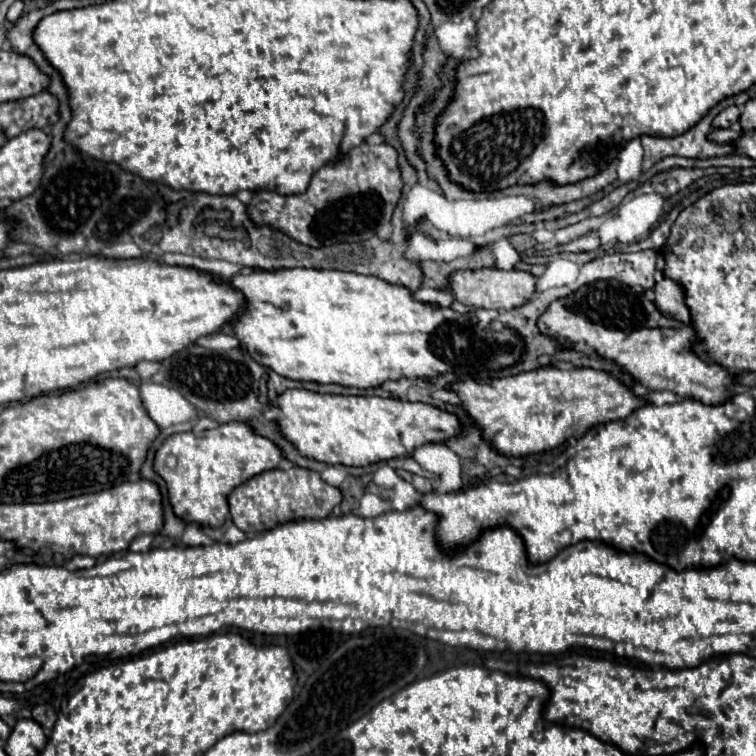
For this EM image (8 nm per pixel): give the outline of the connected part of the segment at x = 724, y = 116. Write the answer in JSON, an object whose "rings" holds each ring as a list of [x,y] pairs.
{"rings":[[[728,106],[712,120],[712,128],[730,128],[732,124],[738,122],[738,116],[740,116],[738,108],[736,106]]]}

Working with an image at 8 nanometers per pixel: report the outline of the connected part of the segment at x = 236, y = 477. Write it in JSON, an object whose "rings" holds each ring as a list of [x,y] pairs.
{"rings":[[[228,422],[214,430],[172,434],[156,452],[154,470],[168,484],[176,516],[186,522],[218,528],[228,516],[228,496],[232,490],[256,474],[278,468],[282,458],[282,448],[254,432],[248,422]]]}

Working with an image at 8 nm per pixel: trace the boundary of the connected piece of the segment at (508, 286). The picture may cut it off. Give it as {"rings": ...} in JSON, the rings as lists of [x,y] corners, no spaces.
{"rings":[[[480,268],[480,270],[460,270],[452,274],[452,290],[458,302],[494,310],[512,310],[526,304],[536,294],[536,282],[538,278],[534,274],[522,270],[506,272],[498,268]]]}

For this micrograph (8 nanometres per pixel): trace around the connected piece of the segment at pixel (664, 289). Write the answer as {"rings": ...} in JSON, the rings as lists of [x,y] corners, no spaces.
{"rings":[[[658,276],[654,294],[656,294],[656,306],[664,316],[676,318],[684,324],[692,324],[690,308],[684,302],[684,290],[674,280]]]}

